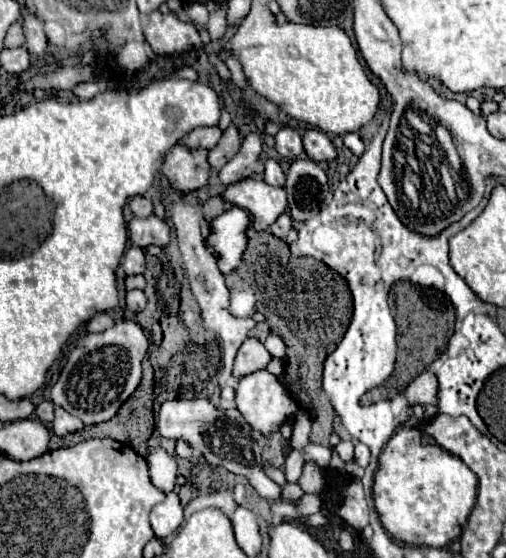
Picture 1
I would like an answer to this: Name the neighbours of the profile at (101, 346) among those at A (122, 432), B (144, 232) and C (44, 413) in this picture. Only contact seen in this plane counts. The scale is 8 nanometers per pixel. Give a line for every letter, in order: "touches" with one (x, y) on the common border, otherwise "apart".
A: touches (126, 398)
B: apart
C: touches (52, 402)

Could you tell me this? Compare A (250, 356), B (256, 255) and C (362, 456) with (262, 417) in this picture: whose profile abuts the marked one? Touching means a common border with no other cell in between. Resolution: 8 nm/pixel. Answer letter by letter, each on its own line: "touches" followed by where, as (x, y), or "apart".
A: touches (250, 372)
B: touches (293, 399)
C: apart

